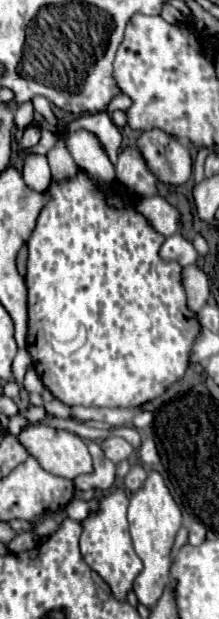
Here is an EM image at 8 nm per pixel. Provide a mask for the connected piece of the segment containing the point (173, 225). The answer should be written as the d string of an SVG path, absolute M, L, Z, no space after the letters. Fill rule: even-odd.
M144 197L144 199L140 199L140 211L144 211L144 215L148 215L148 219L152 219L152 225L162 235L170 237L170 235L180 231L182 215L166 199L162 199L162 197Z

